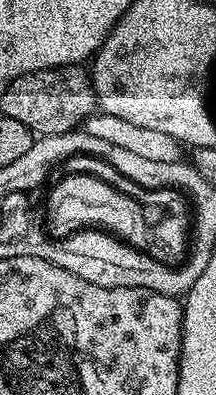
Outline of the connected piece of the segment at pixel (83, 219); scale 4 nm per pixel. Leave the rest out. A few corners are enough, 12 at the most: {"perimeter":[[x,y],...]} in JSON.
{"perimeter":[[94,175],[62,178],[44,230],[97,228],[143,254],[156,249],[147,207]]}

